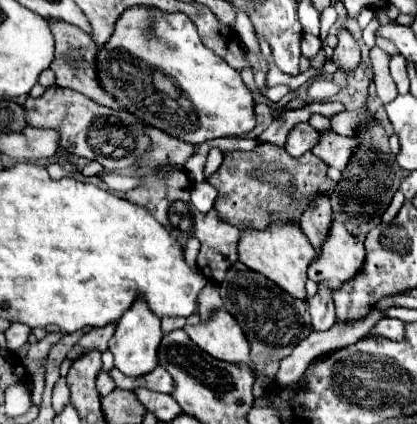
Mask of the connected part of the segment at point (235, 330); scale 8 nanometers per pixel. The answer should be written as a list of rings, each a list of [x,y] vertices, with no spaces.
[[[226,311],[214,313],[206,325],[184,327],[184,331],[208,355],[234,365],[244,363],[256,377],[256,369],[250,363],[248,339],[244,337],[240,325],[236,325],[236,319]]]

